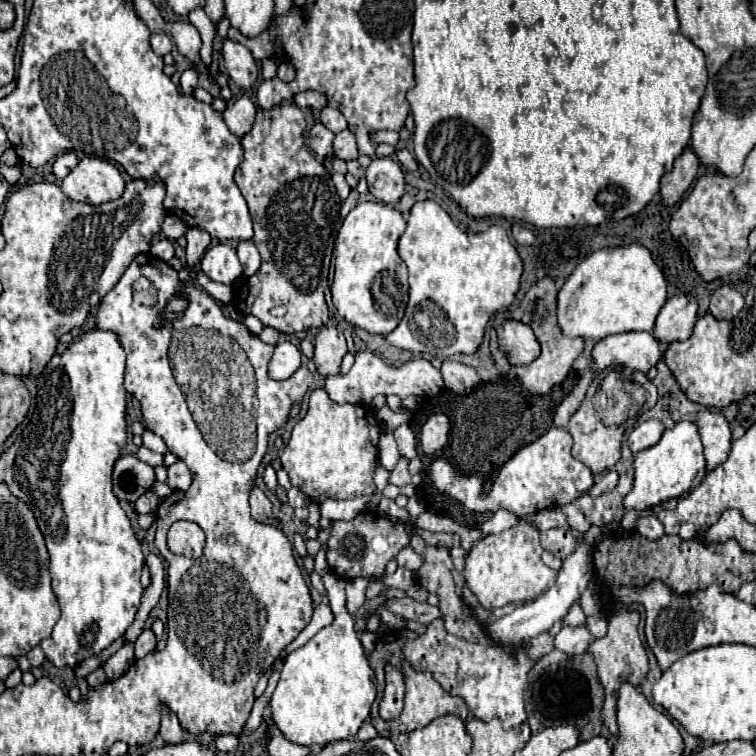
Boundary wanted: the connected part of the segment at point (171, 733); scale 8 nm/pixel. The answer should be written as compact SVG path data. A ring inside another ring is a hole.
M162 707L162 721L160 721L160 735L166 743L180 743L182 741L182 727L176 719L176 713Z

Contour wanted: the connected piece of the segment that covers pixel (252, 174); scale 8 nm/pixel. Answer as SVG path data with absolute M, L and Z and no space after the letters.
M282 103L272 109L256 109L254 127L240 139L244 159L236 169L234 181L242 191L250 217L254 223L254 237L262 265L256 275L248 277L238 287L238 307L242 315L254 315L266 327L274 327L280 333L298 333L310 327L322 327L328 321L328 305L324 301L324 287L328 287L328 267L334 237L340 225L340 197L332 187L330 173L306 147L306 121L298 105Z

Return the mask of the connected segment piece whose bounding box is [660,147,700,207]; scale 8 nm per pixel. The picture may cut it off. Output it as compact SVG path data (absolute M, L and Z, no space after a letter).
M688 147L676 161L670 173L666 173L660 181L660 195L662 195L662 205L664 207L672 207L674 203L680 201L680 197L688 191L688 187L692 185L696 173L698 173L698 157L694 155L694 151Z

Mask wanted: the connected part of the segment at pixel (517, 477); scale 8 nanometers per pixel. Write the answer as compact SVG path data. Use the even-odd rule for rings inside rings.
M552 427L548 433L538 437L528 447L520 449L496 475L492 483L492 491L487 496L482 496L482 479L476 475L462 475L454 469L450 461L438 459L432 463L430 477L434 485L448 493L450 497L462 501L470 511L474 512L496 512L506 509L516 515L530 515L546 507L560 507L566 503L572 503L578 495L586 493L594 485L592 471L576 461L570 453L572 449L572 437L566 429Z

